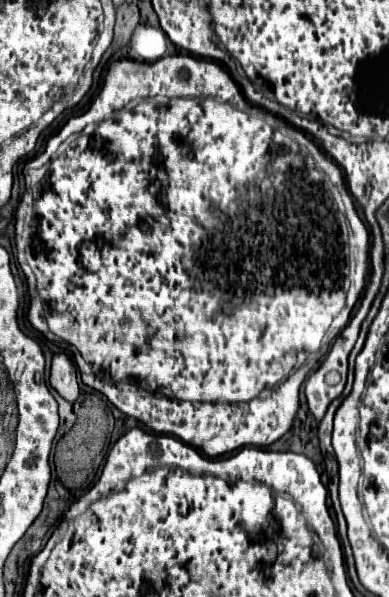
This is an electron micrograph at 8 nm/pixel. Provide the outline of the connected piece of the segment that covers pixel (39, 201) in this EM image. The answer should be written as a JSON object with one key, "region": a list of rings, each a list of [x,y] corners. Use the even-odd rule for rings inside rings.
{"region":[[[189,55],[163,57],[151,65],[129,61],[129,59],[117,61],[111,65],[105,77],[103,89],[93,101],[91,109],[85,115],[71,119],[63,127],[63,133],[59,133],[47,145],[47,147],[53,147],[51,151],[55,151],[57,147],[67,147],[67,149],[59,153],[57,159],[51,161],[47,179],[41,181],[41,191],[35,197],[37,231],[35,231],[33,247],[29,253],[29,265],[33,271],[29,269],[26,259],[26,252],[32,238],[32,226],[35,223],[34,200],[31,192],[24,192],[16,210],[17,261],[21,263],[21,269],[25,271],[29,285],[35,285],[35,277],[37,277],[37,289],[43,301],[43,307],[41,307],[41,301],[31,299],[29,323],[41,333],[45,333],[47,339],[49,339],[49,333],[53,331],[57,337],[73,345],[83,355],[81,359],[75,357],[83,383],[101,391],[119,411],[123,411],[129,417],[135,417],[137,421],[143,421],[147,427],[151,427],[157,433],[175,435],[187,445],[201,449],[207,457],[219,457],[243,445],[259,445],[259,447],[271,445],[273,441],[277,441],[281,435],[285,435],[291,429],[293,419],[299,409],[301,383],[304,383],[310,372],[317,367],[320,358],[326,355],[333,340],[340,335],[351,318],[353,309],[349,313],[349,319],[341,319],[345,311],[345,303],[351,303],[351,299],[347,299],[347,293],[353,282],[349,277],[365,277],[366,282],[369,272],[370,233],[355,211],[355,202],[349,196],[351,194],[346,188],[347,184],[343,180],[339,167],[319,151],[313,138],[291,126],[293,125],[284,119],[267,113],[265,109],[257,109],[249,105],[239,85],[235,85],[229,73],[213,61],[189,57]],[[155,97],[159,97],[161,101],[153,103]],[[87,125],[95,125],[93,133],[85,133]],[[265,187],[273,189],[271,199],[267,201],[249,199],[249,197],[245,199],[245,191],[263,193],[267,191]],[[83,359],[87,359],[91,367]],[[111,377],[113,379],[135,379],[135,383],[105,381]],[[141,387],[151,391],[151,395],[143,393]]]}

